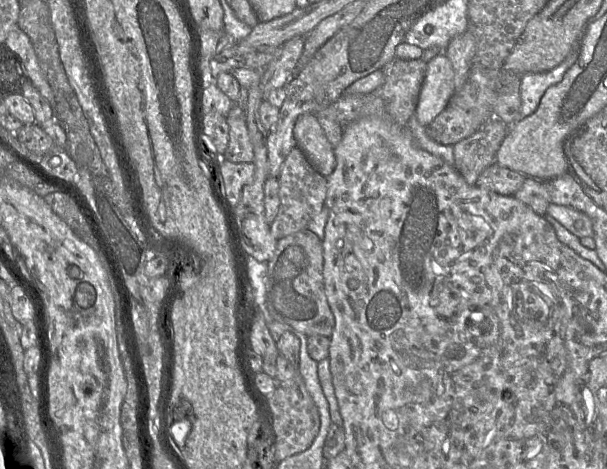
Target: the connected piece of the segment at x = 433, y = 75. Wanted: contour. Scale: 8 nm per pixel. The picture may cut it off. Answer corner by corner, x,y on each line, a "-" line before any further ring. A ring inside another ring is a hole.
439,53
427,61
415,111
418,122
428,126
446,108
454,92
452,64
445,53

